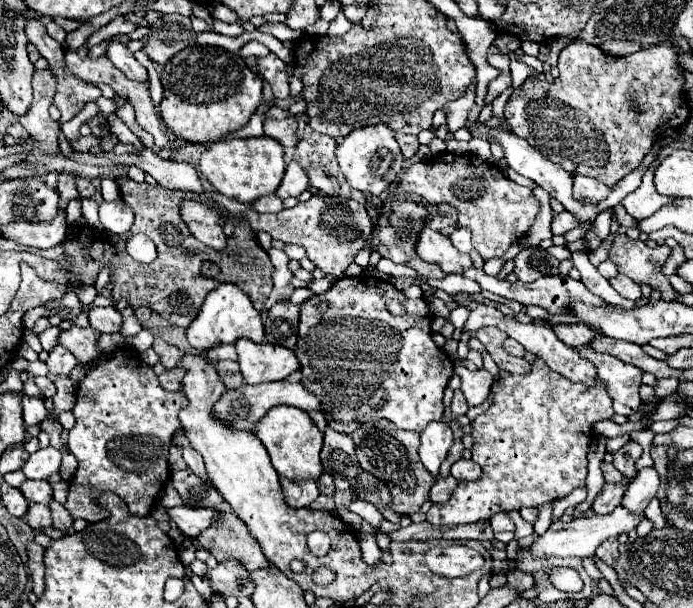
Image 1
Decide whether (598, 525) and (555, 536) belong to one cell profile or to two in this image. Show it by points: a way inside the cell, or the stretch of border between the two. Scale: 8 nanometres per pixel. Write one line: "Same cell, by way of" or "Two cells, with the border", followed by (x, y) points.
Same cell, by way of (564, 536)

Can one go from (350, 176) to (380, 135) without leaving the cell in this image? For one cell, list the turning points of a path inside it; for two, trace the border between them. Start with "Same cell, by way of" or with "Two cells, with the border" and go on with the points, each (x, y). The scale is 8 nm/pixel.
Same cell, by way of (359, 152)

